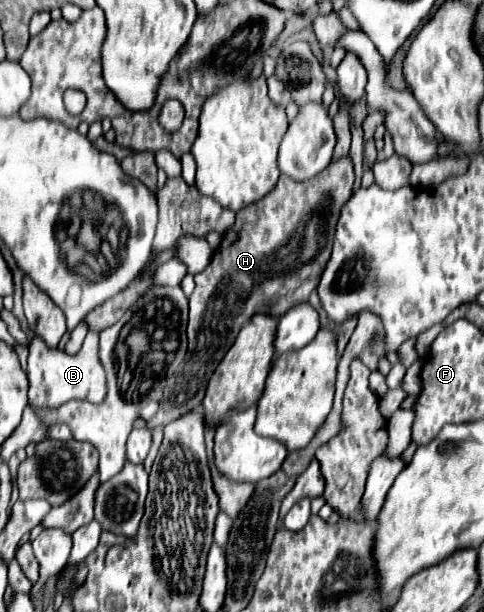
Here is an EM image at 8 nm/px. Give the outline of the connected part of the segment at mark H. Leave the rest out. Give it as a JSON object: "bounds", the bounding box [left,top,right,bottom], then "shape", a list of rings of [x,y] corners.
{"bounds":[148,156,354,428],"shape":[[[344,156],[310,182],[294,182],[280,176],[266,198],[238,210],[234,226],[226,230],[210,264],[194,276],[196,290],[190,296],[188,354],[170,378],[158,414],[148,420],[150,428],[168,424],[202,404],[210,374],[214,374],[218,362],[234,344],[238,330],[256,312],[278,320],[286,310],[308,300],[330,258],[334,226],[342,204],[352,194],[354,178],[352,158]]]}

